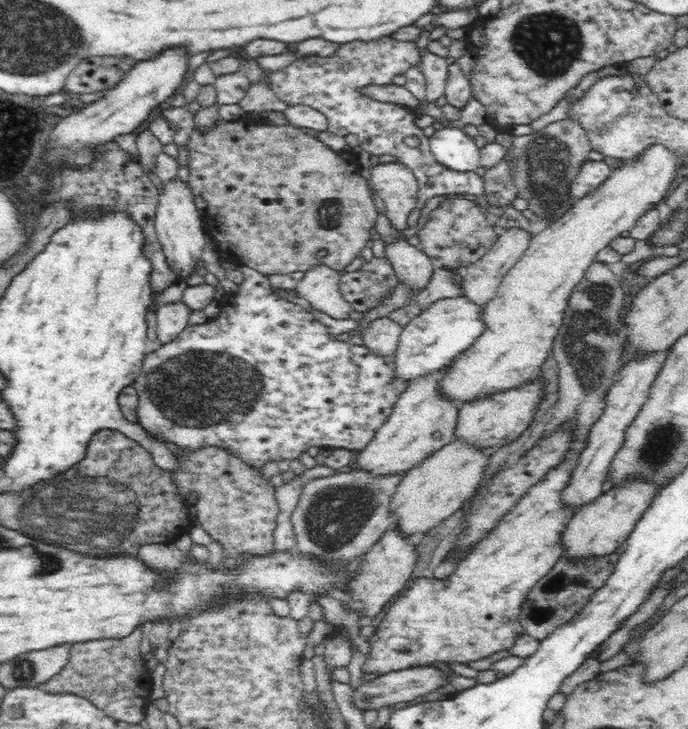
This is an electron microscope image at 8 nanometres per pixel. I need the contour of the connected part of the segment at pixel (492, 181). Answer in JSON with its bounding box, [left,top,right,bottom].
[482,160,517,208]

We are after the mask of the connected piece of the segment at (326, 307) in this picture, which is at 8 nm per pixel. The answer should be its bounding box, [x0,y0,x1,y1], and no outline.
[296,263,351,319]

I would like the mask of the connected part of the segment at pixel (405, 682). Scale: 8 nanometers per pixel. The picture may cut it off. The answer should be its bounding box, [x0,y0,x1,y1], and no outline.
[352,667,448,712]

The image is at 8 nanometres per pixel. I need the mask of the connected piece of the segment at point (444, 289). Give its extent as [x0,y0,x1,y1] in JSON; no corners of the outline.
[389,264,463,327]

